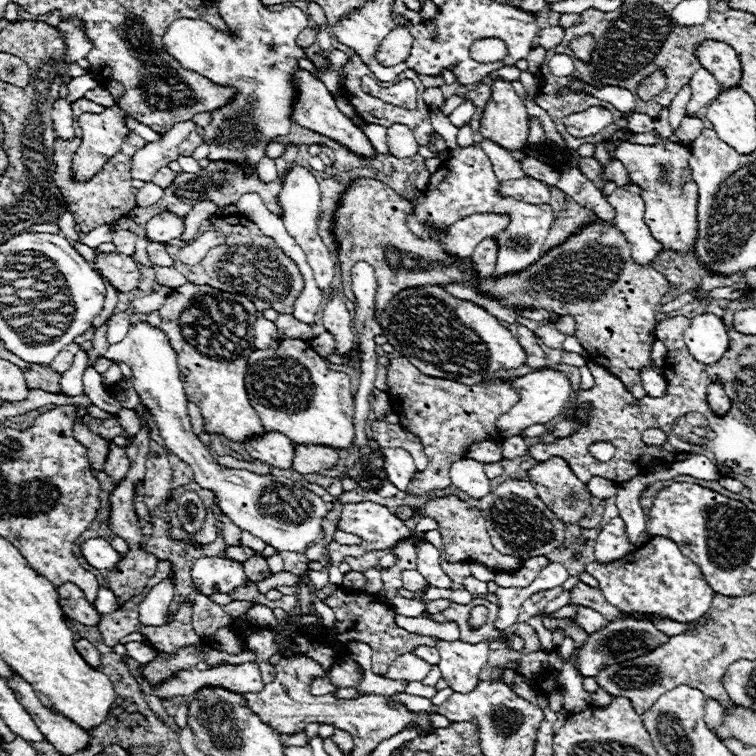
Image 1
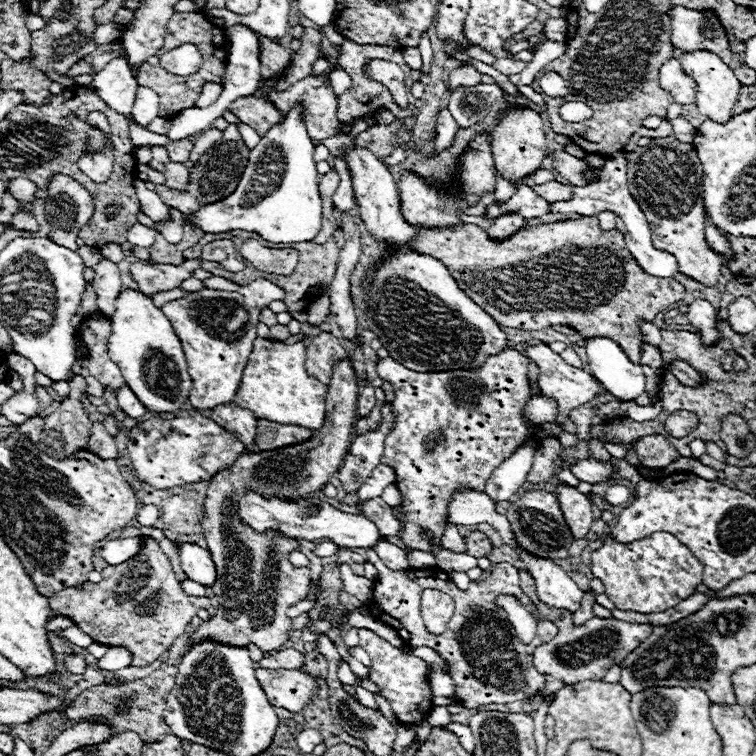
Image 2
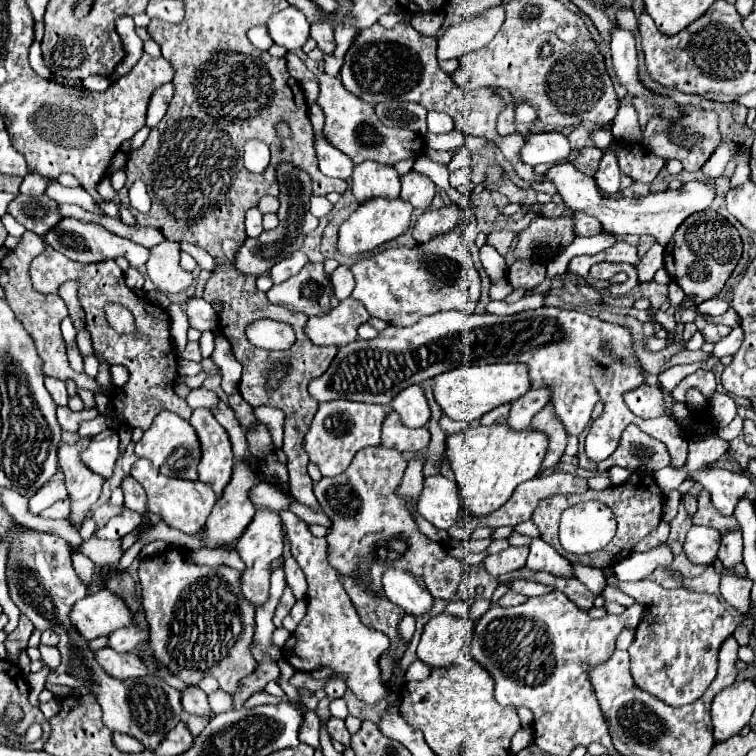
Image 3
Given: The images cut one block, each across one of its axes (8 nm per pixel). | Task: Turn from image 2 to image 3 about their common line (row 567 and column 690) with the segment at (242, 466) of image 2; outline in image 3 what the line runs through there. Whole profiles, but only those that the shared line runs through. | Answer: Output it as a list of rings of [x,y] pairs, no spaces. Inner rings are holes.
[[[704,210],[696,216],[688,216],[688,220],[684,220],[684,224],[680,224],[676,230],[676,236],[672,236],[672,244],[666,244],[664,268],[668,270],[670,278],[686,292],[686,296],[694,294],[696,302],[700,304],[720,294],[740,256],[742,240],[738,230],[718,212]]]

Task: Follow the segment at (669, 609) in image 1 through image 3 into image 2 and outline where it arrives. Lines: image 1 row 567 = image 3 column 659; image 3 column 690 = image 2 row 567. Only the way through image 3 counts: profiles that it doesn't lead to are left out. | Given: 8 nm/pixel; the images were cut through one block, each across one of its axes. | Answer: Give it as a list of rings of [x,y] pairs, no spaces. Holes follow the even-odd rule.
[[[656,532],[648,538],[620,544],[606,536],[604,544],[592,554],[590,562],[594,578],[602,580],[606,596],[618,610],[640,614],[664,612],[694,594],[694,586],[702,582],[702,564],[696,556],[668,532]]]

